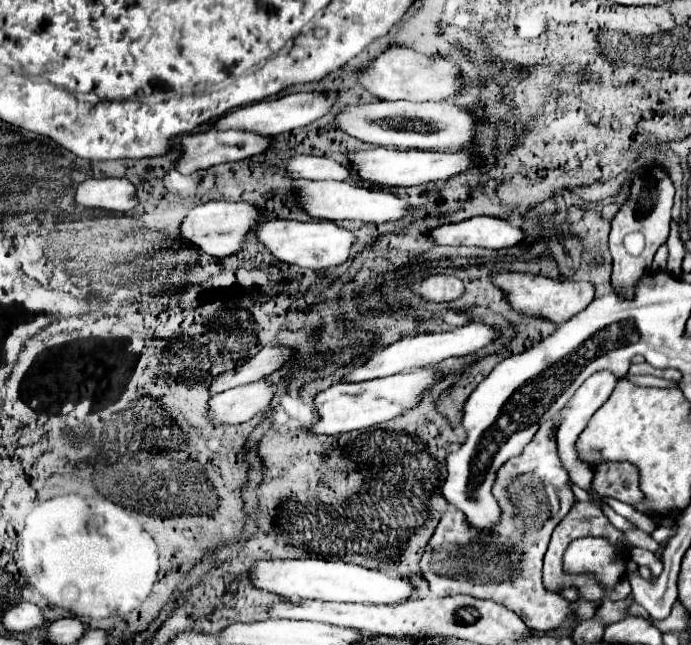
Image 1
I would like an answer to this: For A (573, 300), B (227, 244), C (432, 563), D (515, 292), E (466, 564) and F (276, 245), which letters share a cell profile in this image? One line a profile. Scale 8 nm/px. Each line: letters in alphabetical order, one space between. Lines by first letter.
A D
B
C E
F

